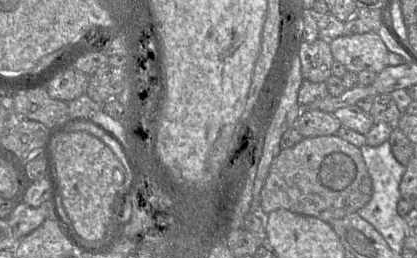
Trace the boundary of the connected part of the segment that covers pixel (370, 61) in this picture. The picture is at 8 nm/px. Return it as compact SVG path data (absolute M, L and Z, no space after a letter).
M377 32L342 35L329 40L331 53L335 61L345 66L347 71L359 73L363 70L379 74L388 66L388 49Z

